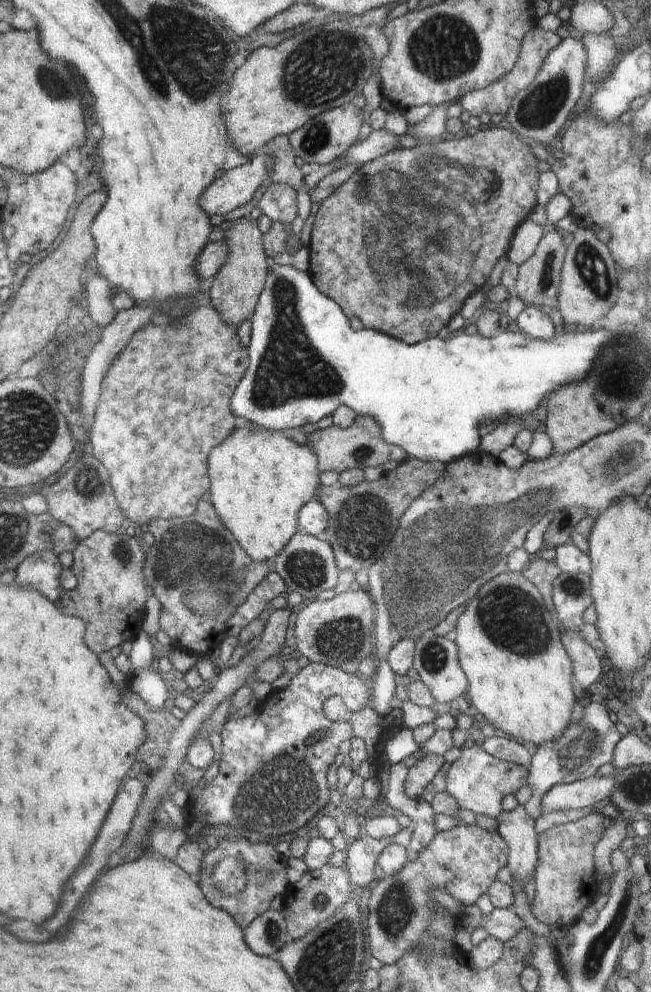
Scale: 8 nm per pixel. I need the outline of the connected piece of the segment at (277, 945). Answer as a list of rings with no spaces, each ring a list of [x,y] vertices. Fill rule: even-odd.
[[[268,910],[248,924],[246,944],[252,952],[262,956],[272,956],[289,940],[287,922],[281,911]]]

